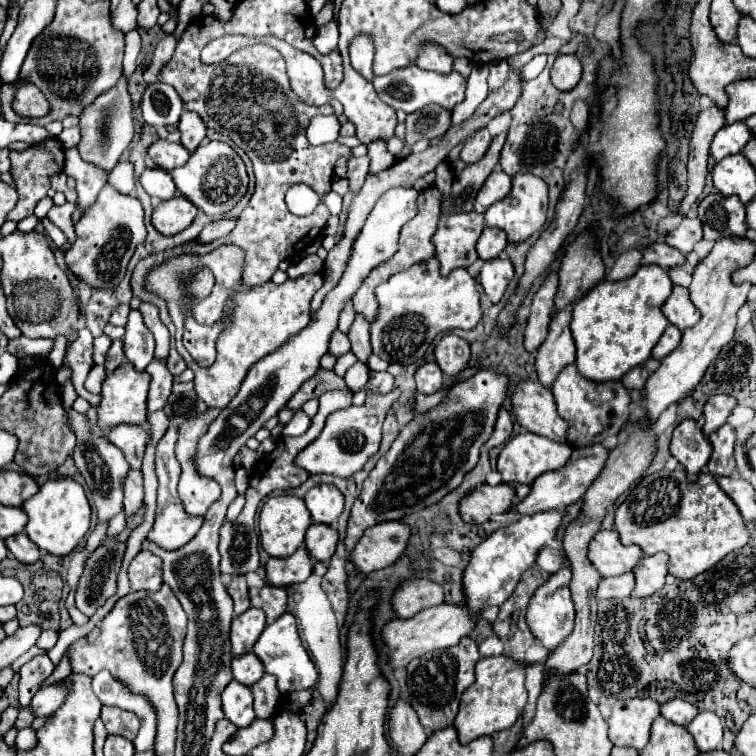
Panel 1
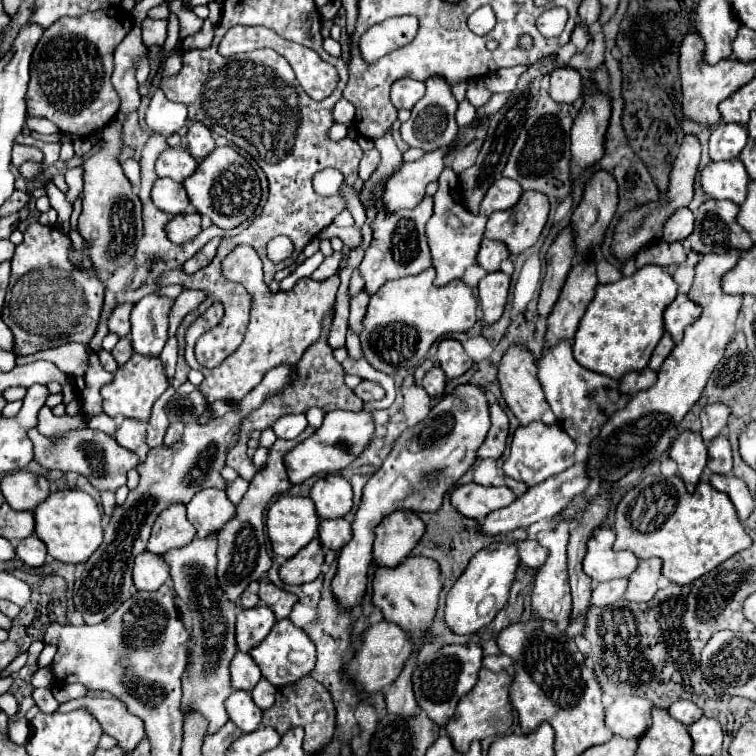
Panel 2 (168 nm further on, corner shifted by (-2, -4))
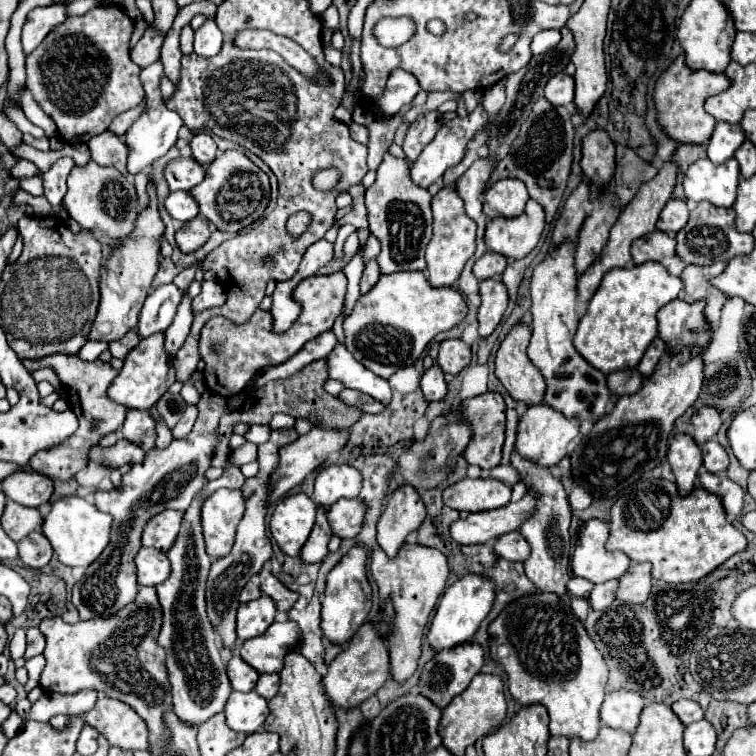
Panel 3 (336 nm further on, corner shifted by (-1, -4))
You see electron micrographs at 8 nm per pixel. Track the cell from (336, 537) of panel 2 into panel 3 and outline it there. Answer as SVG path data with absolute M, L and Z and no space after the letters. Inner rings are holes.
M338 501L328 509L328 523L332 533L340 539L354 539L360 533L362 519L364 519L364 505L356 501Z

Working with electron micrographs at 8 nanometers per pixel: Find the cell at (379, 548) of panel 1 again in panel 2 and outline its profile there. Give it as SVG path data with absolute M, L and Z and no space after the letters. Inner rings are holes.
M395 511L379 523L375 529L375 545L373 545L373 559L377 565L397 567L409 551L417 545L425 531L423 521L417 513Z

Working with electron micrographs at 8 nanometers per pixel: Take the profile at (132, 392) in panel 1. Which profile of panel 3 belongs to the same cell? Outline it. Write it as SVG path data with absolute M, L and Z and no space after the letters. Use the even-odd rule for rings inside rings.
M154 333L142 339L124 359L124 367L108 387L108 397L126 409L150 409L174 383L172 359L164 351L164 333Z

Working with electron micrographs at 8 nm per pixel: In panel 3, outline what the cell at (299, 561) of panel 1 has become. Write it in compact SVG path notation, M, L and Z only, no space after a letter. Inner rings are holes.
M318 509L316 515L316 525L308 537L308 541L304 543L302 551L300 551L300 559L304 565L312 565L312 563L320 563L324 559L324 555L328 553L328 541L332 537L332 529L326 521L326 509Z

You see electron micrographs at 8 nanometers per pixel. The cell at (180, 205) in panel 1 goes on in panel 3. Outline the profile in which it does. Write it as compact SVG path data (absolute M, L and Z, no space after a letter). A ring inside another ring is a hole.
M194 217L192 221L182 223L182 227L176 231L176 245L184 253L190 253L190 251L200 249L208 241L208 237L210 237L208 221L200 219L200 217Z

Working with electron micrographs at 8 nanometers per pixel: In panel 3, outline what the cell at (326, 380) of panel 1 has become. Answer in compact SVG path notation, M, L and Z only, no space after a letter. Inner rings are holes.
M318 359L312 361L310 365L306 365L304 369L300 369L298 373L294 373L288 379L278 379L278 381L270 381L264 387L256 389L254 395L236 411L224 413L220 417L220 449L214 453L214 461L212 467L232 467L232 449L230 449L230 435L234 433L234 425L236 423L258 423L258 425L268 425L272 415L276 413L286 413L292 417L304 417L310 419L314 425L322 425L322 427L332 427L332 429L348 429L350 425L354 425L364 413L360 409L354 409L350 405L346 405L342 399L326 393L324 383L328 381L328 365L326 359Z

